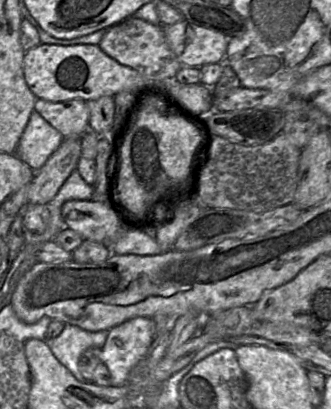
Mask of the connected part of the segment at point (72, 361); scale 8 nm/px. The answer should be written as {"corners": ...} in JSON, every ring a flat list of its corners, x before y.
{"corners":[[64,324,61,333,55,338,45,338,44,342,50,348,56,359,65,366,81,383,87,383,79,370,79,359,89,348,102,349,108,330,86,331,82,328]]}

